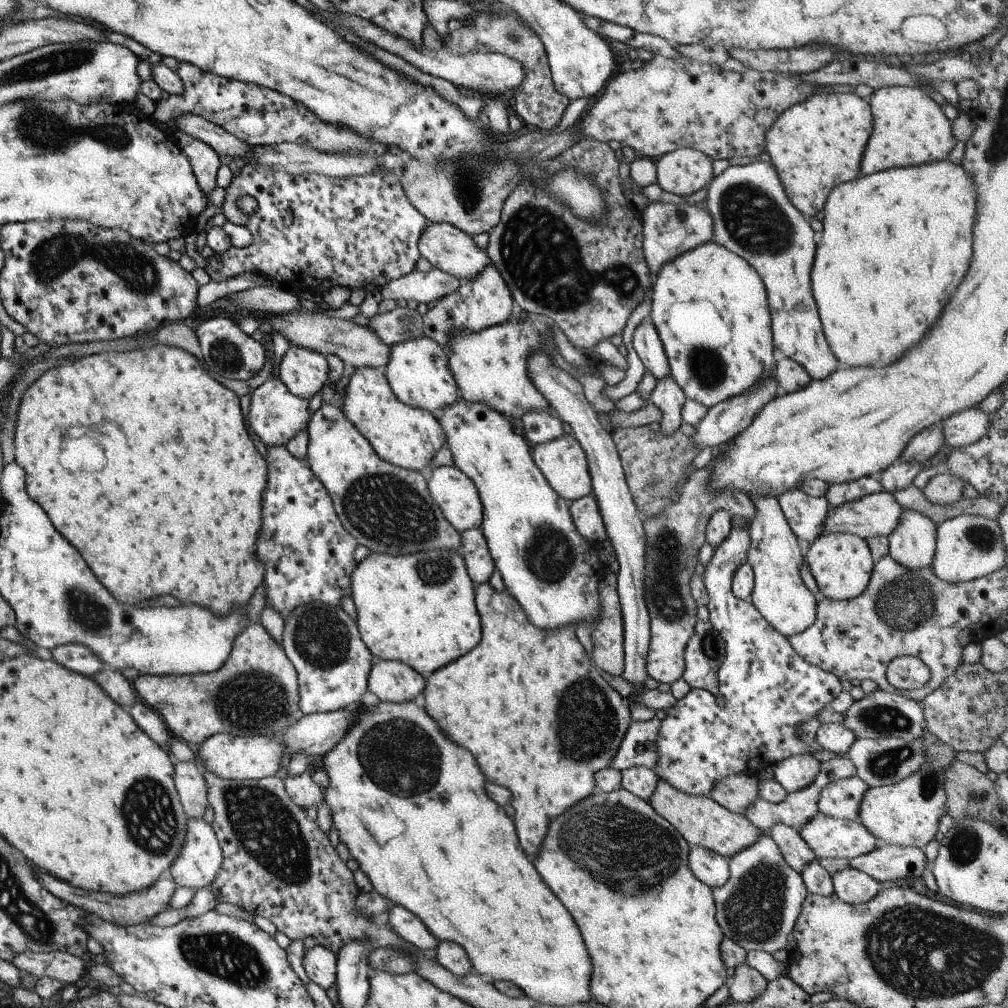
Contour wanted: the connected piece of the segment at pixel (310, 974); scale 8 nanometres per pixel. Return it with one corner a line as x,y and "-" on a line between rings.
317,944
305,950
302,967
307,978
324,991
336,982
336,956
324,946

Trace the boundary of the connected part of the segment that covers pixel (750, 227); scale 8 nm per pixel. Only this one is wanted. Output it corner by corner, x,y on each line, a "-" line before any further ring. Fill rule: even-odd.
770,162
728,166
706,186
706,211
711,215
712,240
750,264
763,283
772,343
778,356
800,364
811,380
829,376
839,368
830,351
811,292
813,231
806,218
789,202

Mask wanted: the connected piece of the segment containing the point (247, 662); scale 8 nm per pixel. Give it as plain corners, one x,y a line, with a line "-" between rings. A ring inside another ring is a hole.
251,622
249,626
244,628
242,632
233,639
231,650
228,652
224,663
220,665
218,669
208,673
197,673
192,675
138,675
132,683
132,687
137,694
137,699
162,718
171,737
181,739
193,748
215,733
223,733
229,736
238,735
239,737
263,737
265,734
279,735
282,734
282,731
290,724
291,718
296,719
300,715
298,707
298,684
295,669
287,660
281,644
275,642
275,640
273,640
273,638
271,638
271,636
267,634
267,631
261,626
261,623
258,622

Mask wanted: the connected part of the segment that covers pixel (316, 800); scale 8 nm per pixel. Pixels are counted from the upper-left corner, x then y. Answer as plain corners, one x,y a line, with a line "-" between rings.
307,768
296,777
287,775
282,780
289,798
303,810
306,810
309,806
317,807
324,801
323,791
311,780
311,770
311,768

